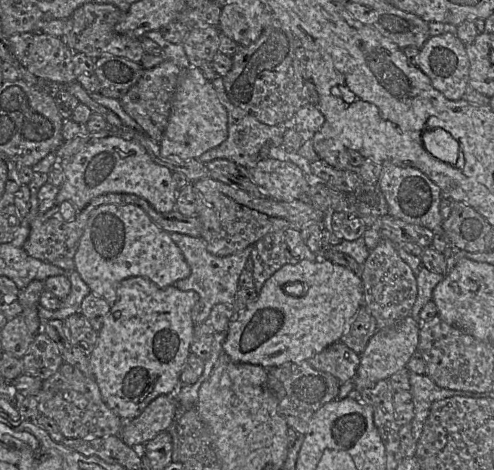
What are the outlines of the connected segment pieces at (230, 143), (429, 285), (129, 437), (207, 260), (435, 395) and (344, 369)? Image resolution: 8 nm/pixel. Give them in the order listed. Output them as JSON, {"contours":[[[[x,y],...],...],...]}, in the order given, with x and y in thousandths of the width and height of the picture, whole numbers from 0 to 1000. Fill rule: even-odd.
{"contours":[[[[441,162],[437,168],[429,170],[427,177],[462,240],[462,291],[443,311],[417,321],[401,338],[411,347],[435,338],[457,338],[506,360],[528,340],[526,323],[536,304],[555,289],[575,287],[575,279],[581,279],[585,272],[583,260],[547,268],[526,260],[512,245],[476,226],[455,194],[451,168],[453,166]]],[[[798,517],[800,530],[812,551],[834,572],[844,602],[844,632],[832,660],[832,674],[846,681],[848,666],[856,651],[874,638],[879,613],[899,591],[897,585],[868,577],[852,555],[850,547],[824,538]]],[[[354,838],[318,843],[273,889],[247,898],[241,930],[263,951],[291,947],[342,911],[356,877]]],[[[354,494],[344,496],[344,504],[364,528],[387,572],[383,589],[360,596],[354,602],[354,609],[370,619],[391,617],[403,628],[403,636],[389,660],[389,679],[393,691],[419,685],[433,649],[443,645],[457,649],[472,647],[484,615],[484,589],[498,566],[502,549],[506,547],[512,521],[502,523],[480,538],[445,547],[427,540],[419,532],[417,517],[409,504],[389,504]]],[[[830,791],[830,834],[838,855],[838,889],[832,904],[838,936],[844,940],[854,923],[858,900],[868,885],[877,857],[929,840],[941,840],[941,832],[911,830],[883,819],[862,796],[848,798]]],[[[686,726],[621,768],[638,785],[674,798],[688,817],[694,817],[719,804],[729,774],[729,753]]]]}

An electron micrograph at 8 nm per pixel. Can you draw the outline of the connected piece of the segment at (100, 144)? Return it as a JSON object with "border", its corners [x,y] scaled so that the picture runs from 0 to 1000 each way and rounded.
{"border":[[[223,287],[170,313],[146,332],[117,340],[130,366],[130,385],[119,398],[111,434],[121,436],[134,468],[150,466],[128,443],[144,432],[148,447],[162,451],[190,421],[217,411],[257,411],[291,421],[326,453],[356,445],[360,400],[350,383],[348,364],[314,347],[294,317],[273,300],[239,287]]]}

